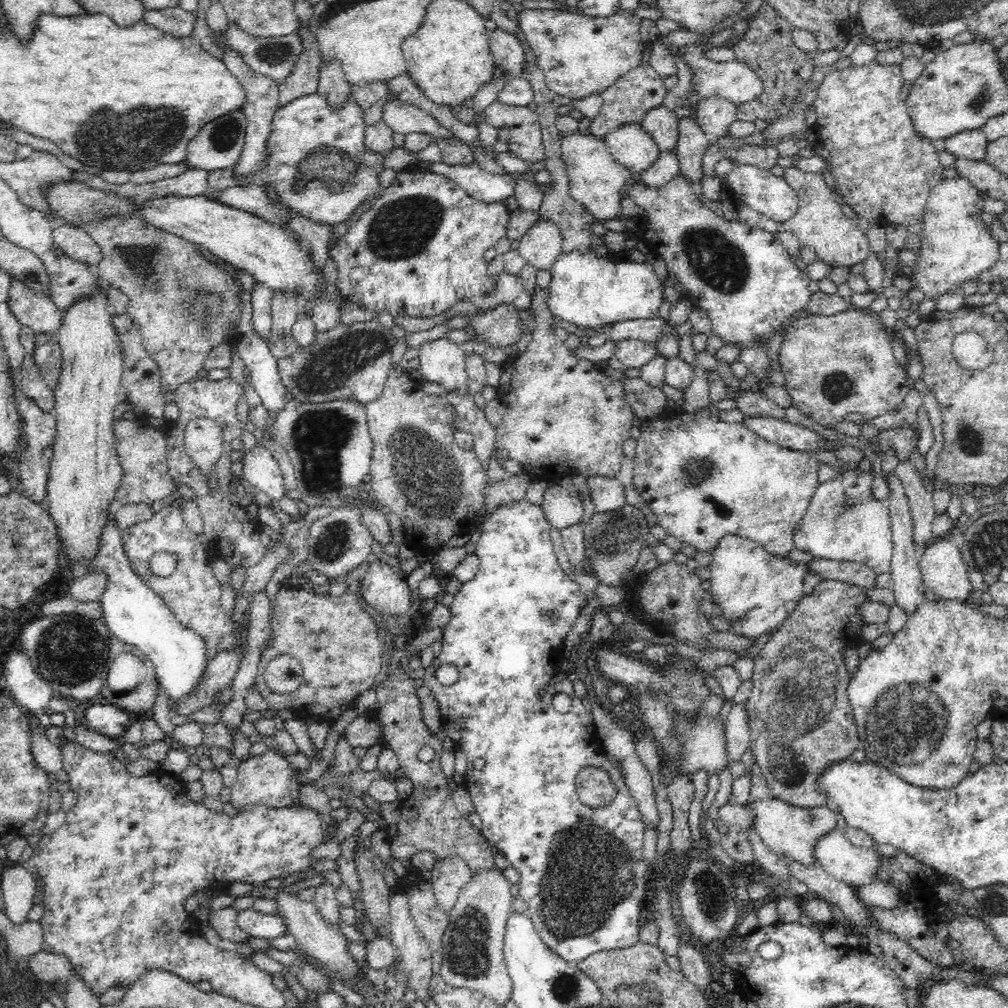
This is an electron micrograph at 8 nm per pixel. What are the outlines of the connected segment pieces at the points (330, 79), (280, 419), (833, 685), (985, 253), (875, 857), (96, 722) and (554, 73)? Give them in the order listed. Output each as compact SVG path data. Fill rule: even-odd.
M338 60L321 64L317 94L324 97L332 109L340 109L347 102L352 88Z
M296 399L287 401L286 406L274 416L275 440L281 444L288 454L297 478L297 490L303 495L322 496L324 498L353 498L348 507L356 507L360 511L360 521L370 529L372 537L382 547L393 541L393 534L383 509L379 510L370 503L362 501L356 488L369 473L372 460L373 440L369 433L365 403L336 399L330 402L309 403L298 402Z
M822 579L812 591L801 598L794 612L776 628L755 656L753 687L744 702L750 725L750 748L770 785L770 795L798 808L828 806L819 776L831 764L848 759L859 746L847 693L851 677L846 671L844 652L850 646L858 649L863 643L858 630L866 622L858 615L858 608L870 600L866 589L836 580Z
M962 177L943 178L941 182L932 188L927 199L926 211L920 222L923 224L920 230L921 246L916 252L917 262L912 266L911 277L916 280L916 289L920 289L924 298L941 297L943 294L954 294L956 286L964 280L970 280L986 272L999 257L1000 242L992 236L988 224L981 221L979 214L984 210L983 194L974 187L969 180Z
M836 812L836 828L821 836L815 844L814 856L817 864L835 879L855 888L870 884L876 878L880 854L868 848L858 848L846 839L847 823Z
M89 704L85 712L87 728L112 739L122 739L132 724L130 712L113 704Z
M620 8L607 17L582 15L562 9L522 9L516 16L522 35L536 57L547 88L569 99L602 94L634 68L643 58L640 20L632 11Z

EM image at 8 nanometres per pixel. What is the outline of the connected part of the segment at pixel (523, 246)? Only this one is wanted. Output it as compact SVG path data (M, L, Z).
M537 220L529 231L519 238L519 251L526 263L538 270L550 270L563 253L560 227L548 220Z

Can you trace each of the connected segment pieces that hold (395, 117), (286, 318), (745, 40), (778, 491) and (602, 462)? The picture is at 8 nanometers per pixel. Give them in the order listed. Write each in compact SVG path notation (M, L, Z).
M397 99L386 102L381 120L394 133L402 135L424 132L434 136L435 142L454 138L450 130L442 127L428 112Z
M276 293L272 298L269 349L276 359L290 356L299 347L293 336L293 325L303 308L301 303L290 293Z
M763 2L762 6L754 13L756 15L750 22L748 22L749 29L740 36L740 40L733 45L736 61L748 66L762 82L763 90L755 100L737 105L737 120L753 122L755 120L776 121L779 117L784 117L791 112L793 103L797 95L809 84L816 67L811 54L803 52L798 48L792 38L792 30L794 26L790 24L785 18L782 18L777 12L771 8L767 2Z
M713 406L684 412L672 418L646 422L637 438L635 455L630 460L633 486L648 502L657 523L668 536L712 554L724 536L736 534L754 540L777 558L788 558L794 550L794 528L808 510L818 482L818 459L812 453L782 448L758 436L743 423L720 421Z
M537 283L531 297L531 309L537 326L524 356L516 357L516 362L512 362L514 374L510 388L504 390L508 392L504 394L506 400L502 400L502 404L506 404L507 413L495 432L497 462L499 459L516 460L528 477L553 483L567 482L577 473L615 477L625 466L624 461L627 461L624 442L631 438L630 428L633 427L635 417L633 408L626 402L623 381L606 376L606 372L590 360L576 357L560 338L552 334L553 314L547 303L547 293Z

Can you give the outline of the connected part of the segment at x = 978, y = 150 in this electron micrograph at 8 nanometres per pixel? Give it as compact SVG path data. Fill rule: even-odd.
M981 129L960 132L940 142L941 147L956 157L984 161L988 140Z

